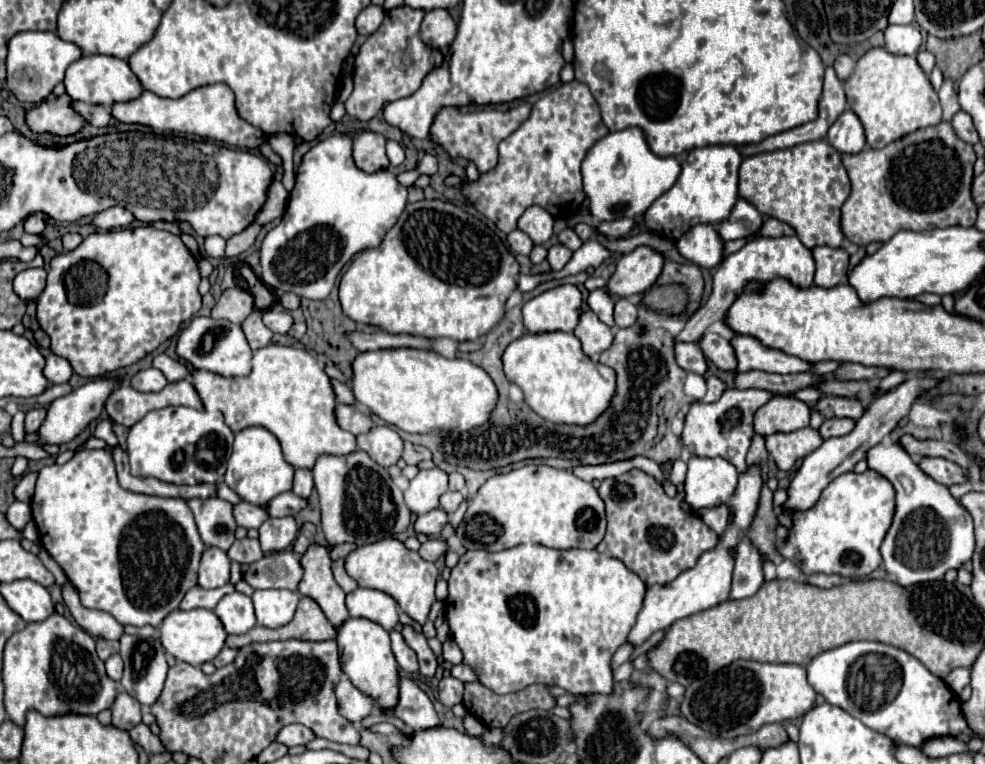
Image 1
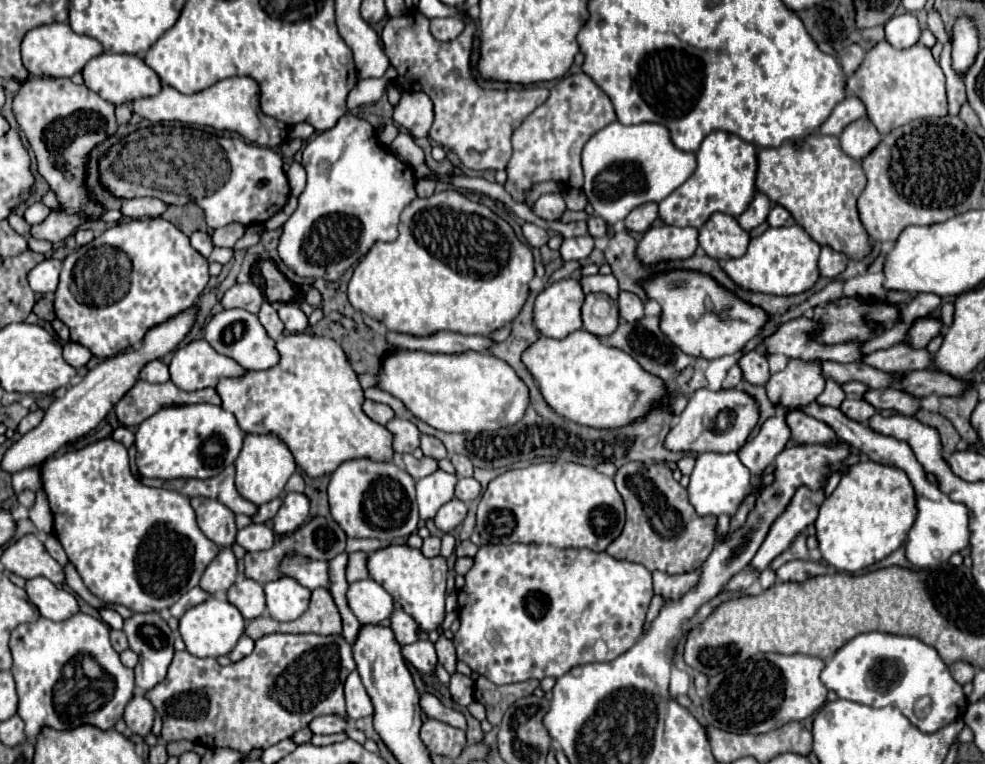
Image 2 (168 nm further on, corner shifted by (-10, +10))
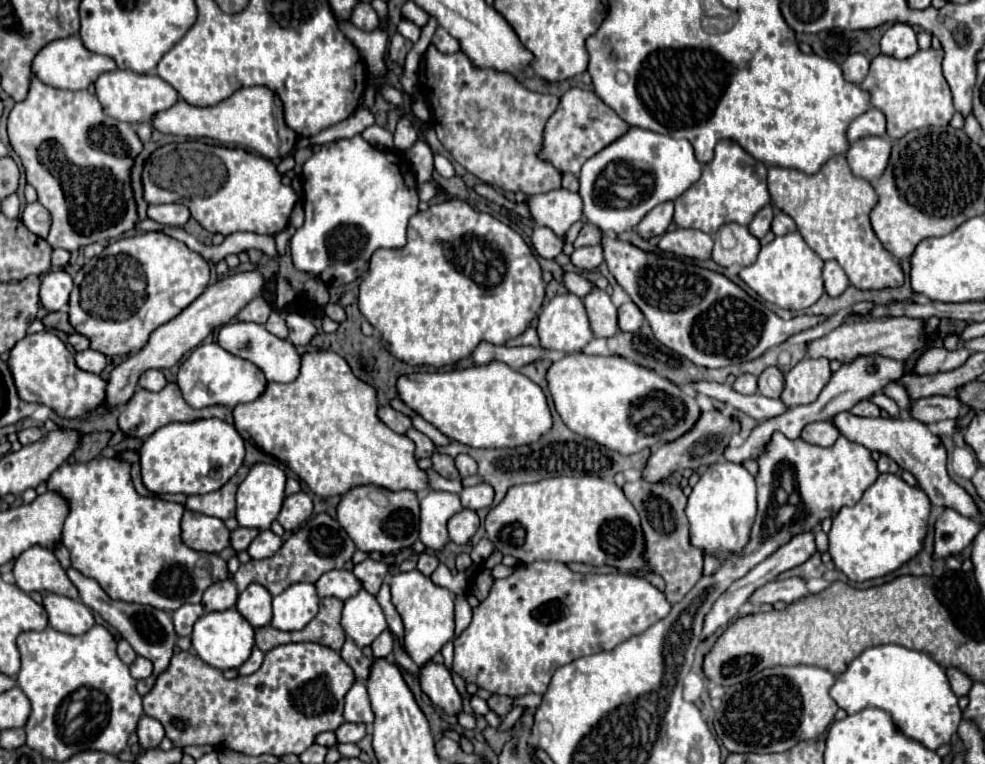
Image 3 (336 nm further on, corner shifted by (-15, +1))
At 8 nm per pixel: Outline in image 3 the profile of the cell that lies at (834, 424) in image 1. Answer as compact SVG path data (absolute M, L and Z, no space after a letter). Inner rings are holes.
M861 400L861 402L857 402L853 408L851 408L851 414L859 414L859 416L879 416L879 406L877 404L873 404L871 400Z

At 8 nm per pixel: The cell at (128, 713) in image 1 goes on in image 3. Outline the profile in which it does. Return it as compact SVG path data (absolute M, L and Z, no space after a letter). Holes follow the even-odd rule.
M143 716L139 720L139 726L137 726L137 736L139 736L139 744L141 748L157 748L165 736L165 730L163 726L151 718L151 716Z

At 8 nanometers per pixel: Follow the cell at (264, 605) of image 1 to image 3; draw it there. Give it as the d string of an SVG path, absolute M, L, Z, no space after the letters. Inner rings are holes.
M291 584L279 596L273 598L273 622L277 630L301 630L315 616L319 608L319 596L315 584Z

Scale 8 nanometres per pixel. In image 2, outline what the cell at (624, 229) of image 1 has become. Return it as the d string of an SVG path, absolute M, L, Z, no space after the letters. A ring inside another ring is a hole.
M644 203L640 207L636 207L626 219L624 225L628 231L648 231L652 221L658 217L658 205L656 203Z

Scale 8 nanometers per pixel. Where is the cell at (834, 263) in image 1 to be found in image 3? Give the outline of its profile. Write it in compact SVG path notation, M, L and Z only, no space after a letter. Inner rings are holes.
M835 260L825 262L823 282L825 282L825 292L827 292L829 296L839 296L839 294L843 294L843 290L849 286L847 274L843 272L843 268L841 268Z

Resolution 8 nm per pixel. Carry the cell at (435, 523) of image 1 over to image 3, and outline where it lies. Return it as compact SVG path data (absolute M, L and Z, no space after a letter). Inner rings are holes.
M461 510L449 520L449 538L455 544L467 544L479 528L479 516L475 510Z

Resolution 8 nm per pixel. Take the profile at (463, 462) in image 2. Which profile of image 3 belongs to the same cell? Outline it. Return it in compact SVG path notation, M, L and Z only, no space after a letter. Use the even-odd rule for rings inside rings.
M467 454L455 456L455 466L457 466L457 470L461 472L463 478L471 476L471 474L477 474L477 462L471 456L467 456Z

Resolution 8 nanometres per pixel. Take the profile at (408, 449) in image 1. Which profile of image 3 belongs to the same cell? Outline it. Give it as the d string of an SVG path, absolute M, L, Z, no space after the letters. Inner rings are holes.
M435 452L435 454L431 456L431 460L433 460L433 470L435 470L437 474L441 474L443 478L447 478L447 480L459 478L459 472L457 472L455 462L453 462L451 456L441 454L441 452Z

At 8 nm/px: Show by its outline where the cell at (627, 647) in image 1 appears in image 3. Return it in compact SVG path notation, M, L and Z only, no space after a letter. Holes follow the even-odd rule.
M559 476L533 484L509 488L499 506L485 520L487 536L501 554L511 554L519 562L557 560L591 566L613 566L619 574L645 578L661 592L663 578L645 560L645 538L639 514L625 498L623 490L595 476Z

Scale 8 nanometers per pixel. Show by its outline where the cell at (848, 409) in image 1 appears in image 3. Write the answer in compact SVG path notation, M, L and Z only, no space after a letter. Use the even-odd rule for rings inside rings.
M951 394L951 396L929 396L929 398L919 398L915 400L911 408L911 416L923 424L933 424L945 418L955 420L961 412L963 402Z

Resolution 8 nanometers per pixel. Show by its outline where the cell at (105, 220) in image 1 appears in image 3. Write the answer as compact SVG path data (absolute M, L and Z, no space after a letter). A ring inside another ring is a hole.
M159 204L159 206L149 206L147 210L149 218L167 224L167 226L183 226L189 218L191 212L185 204Z

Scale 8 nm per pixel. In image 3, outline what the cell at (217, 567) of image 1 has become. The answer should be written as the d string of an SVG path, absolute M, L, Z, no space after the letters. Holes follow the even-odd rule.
M223 580L223 582L215 582L213 586L209 586L203 594L203 608L205 612L223 612L233 608L237 602L237 588L233 584L233 580Z

